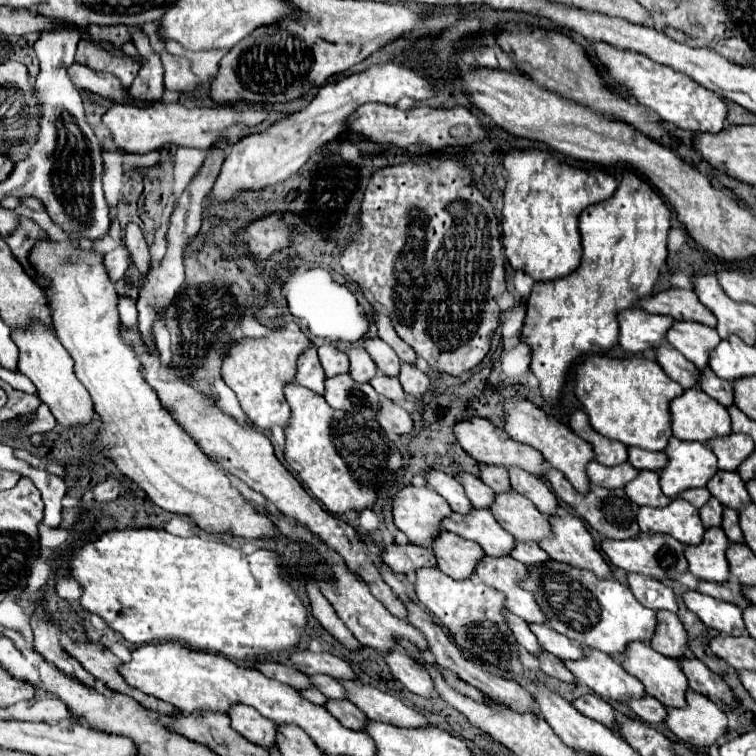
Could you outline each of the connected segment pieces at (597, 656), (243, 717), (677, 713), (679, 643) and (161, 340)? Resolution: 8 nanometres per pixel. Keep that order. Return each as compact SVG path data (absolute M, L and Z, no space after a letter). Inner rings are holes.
M584 647L584 657L580 661L568 661L566 667L578 681L604 699L628 703L630 699L640 699L646 695L644 685L636 677L628 675L610 655L596 649L592 651Z
M234 705L228 715L232 719L232 727L250 743L260 745L264 749L270 749L276 743L278 735L276 723L260 715L256 709L246 705Z
M688 691L686 701L688 701L688 705L684 709L672 709L672 707L668 707L668 721L666 721L668 729L678 739L682 739L684 743L688 743L692 747L708 749L710 745L718 743L728 733L728 717L726 717L726 713L714 701L710 701L704 695Z
M658 613L658 631L650 645L672 659L684 659L688 653L688 633L684 631L676 613Z
M159 319L154 325L154 337L160 352L161 362L166 365L171 361L170 334L166 327L165 319Z

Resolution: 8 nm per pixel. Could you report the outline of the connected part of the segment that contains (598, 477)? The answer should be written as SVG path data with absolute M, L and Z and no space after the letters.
M592 461L586 469L590 481L594 485L606 487L606 489L622 489L626 487L640 471L634 469L630 463L628 465L616 465L616 467L604 467L596 461Z

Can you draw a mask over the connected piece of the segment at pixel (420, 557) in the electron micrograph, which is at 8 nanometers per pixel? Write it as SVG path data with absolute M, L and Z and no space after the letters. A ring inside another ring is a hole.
M388 545L382 553L384 563L400 575L414 573L422 567L438 567L434 551L428 547L416 547L416 545Z

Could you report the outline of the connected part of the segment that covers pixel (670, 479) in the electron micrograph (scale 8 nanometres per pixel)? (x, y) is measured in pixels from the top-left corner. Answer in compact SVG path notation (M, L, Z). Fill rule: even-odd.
M670 439L668 465L660 471L662 493L670 499L678 499L688 489L706 487L706 483L718 473L716 455L700 443Z

